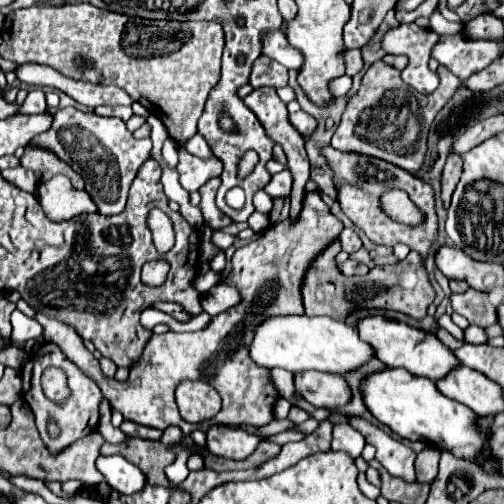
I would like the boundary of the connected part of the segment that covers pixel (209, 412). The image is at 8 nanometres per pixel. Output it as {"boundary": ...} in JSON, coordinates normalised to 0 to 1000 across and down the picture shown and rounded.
{"boundary":[[[361,756],[349,768],[349,800],[357,823],[381,839],[421,831],[440,808],[437,784],[409,756]]]}

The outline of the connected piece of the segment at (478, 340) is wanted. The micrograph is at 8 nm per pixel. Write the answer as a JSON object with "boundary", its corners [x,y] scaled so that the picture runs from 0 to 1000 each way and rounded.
{"boundary":[[[933,645],[933,649],[921,657],[921,665],[925,665],[925,677],[929,677],[929,681],[940,681],[940,685],[960,685],[960,681],[968,677],[964,657],[960,657],[956,649]]]}

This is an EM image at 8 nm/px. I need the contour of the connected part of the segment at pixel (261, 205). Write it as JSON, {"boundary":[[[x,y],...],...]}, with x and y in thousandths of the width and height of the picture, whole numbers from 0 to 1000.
{"boundary":[[[512,379],[504,387],[504,411],[516,423],[536,423],[540,419],[540,391],[532,391],[524,379]]]}

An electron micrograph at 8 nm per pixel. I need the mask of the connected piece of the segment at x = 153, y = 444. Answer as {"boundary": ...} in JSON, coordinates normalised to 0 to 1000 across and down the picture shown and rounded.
{"boundary":[[[250,867],[250,875],[238,883],[206,879],[198,887],[198,903],[230,899],[250,907],[258,919],[274,919],[302,962],[329,962],[325,927],[349,911],[341,883],[325,883],[321,875],[286,875],[274,867]]]}

